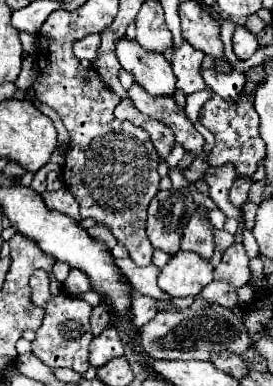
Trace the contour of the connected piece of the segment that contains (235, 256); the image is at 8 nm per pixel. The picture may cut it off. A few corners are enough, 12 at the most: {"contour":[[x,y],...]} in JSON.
{"contour":[[233,243],[215,267],[215,279],[249,283],[249,257]]}

